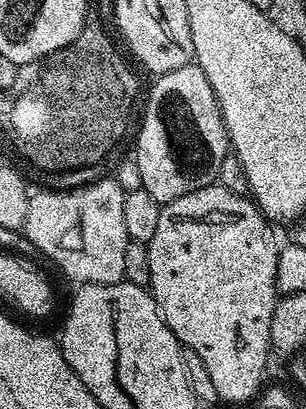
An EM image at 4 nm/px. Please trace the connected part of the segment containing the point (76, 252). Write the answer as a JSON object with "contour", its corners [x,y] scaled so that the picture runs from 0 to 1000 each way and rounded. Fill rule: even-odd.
{"contour":[[[346,428],[265,460],[216,469],[134,467],[111,472],[92,496],[78,572],[219,677],[271,697],[376,697],[405,680],[405,614],[425,601],[418,562],[405,555],[405,487],[412,469],[369,430]]]}

